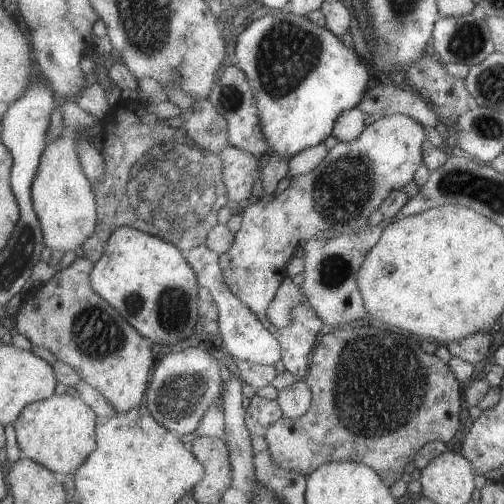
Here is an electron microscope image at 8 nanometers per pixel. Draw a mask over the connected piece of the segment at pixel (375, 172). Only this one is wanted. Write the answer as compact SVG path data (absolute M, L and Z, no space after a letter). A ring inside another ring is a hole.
M395 113L385 115L365 127L363 134L354 141L338 141L327 153L324 161L312 171L301 176L294 176L289 186L280 194L271 198L261 198L247 206L243 213L242 224L236 232L236 241L229 252L220 255L226 283L229 288L242 298L258 315L261 322L276 335L282 346L282 361L286 370L303 379L308 375L312 363L313 348L317 344L319 332L323 330L324 320L313 310L308 302L297 306L291 312L291 324L279 328L268 317L268 308L275 300L279 287L287 278L287 264L293 258L297 246L303 246L309 239L324 240L337 238L339 235L357 234L369 222L371 214L379 210L383 201L392 190L403 189L415 178L415 172L424 164L423 144L425 144L424 126L412 116Z

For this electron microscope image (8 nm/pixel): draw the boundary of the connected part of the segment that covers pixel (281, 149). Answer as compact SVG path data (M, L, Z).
M289 8L271 11L251 22L237 36L234 52L236 64L245 71L256 92L260 125L271 145L271 152L278 152L290 160L306 148L321 144L333 135L340 114L345 109L359 106L369 88L377 81L372 68L367 68L363 59L357 52L347 48L340 36L327 26L319 26L308 16L296 15Z

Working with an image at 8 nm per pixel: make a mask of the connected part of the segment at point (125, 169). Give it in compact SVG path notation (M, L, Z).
M120 98L114 105L110 106L111 110L105 119L103 119L102 133L102 155L106 160L106 175L101 181L93 183L93 190L96 192L96 203L98 206L98 223L95 234L85 242L83 250L85 256L89 257L94 263L99 262L105 254L108 246L108 240L112 234L121 227L128 226L133 230L145 231L145 234L156 235L157 238L168 240L170 243L176 244L182 251L189 252L196 246L205 246L209 240L209 234L212 233L213 227L217 226L217 212L229 202L228 188L224 181L224 160L220 154L213 151L202 149L196 142L186 134L185 129L179 127L173 128L159 123L157 116L143 104L138 103L135 99Z

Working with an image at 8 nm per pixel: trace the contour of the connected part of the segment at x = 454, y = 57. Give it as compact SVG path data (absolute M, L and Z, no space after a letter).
M476 7L473 12L460 17L441 17L433 29L431 48L445 64L465 63L472 67L483 62L496 51L496 43L484 10Z

